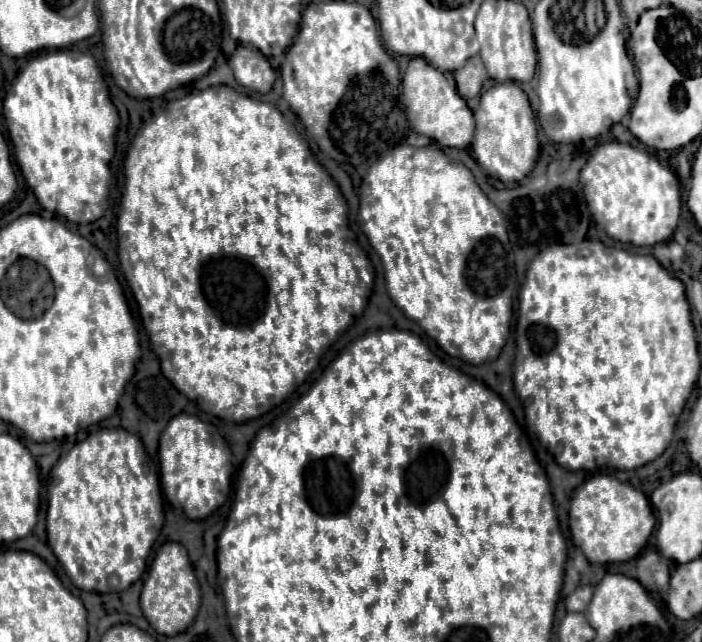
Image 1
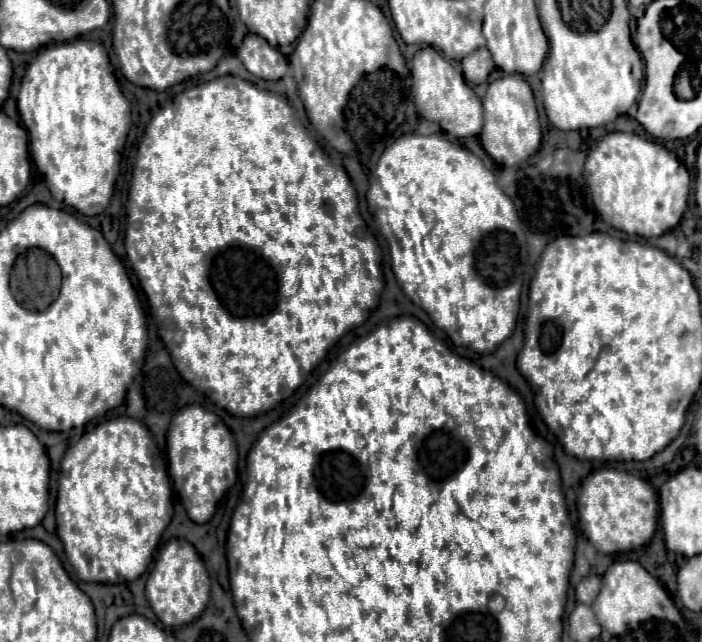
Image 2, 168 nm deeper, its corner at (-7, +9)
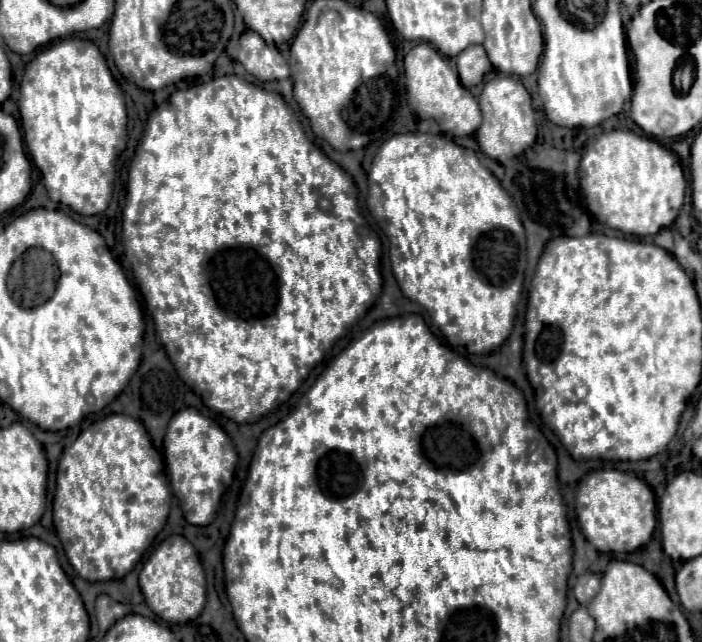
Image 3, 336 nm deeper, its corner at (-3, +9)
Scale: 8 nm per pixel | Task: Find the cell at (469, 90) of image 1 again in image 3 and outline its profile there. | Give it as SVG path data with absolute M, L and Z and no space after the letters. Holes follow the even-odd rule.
M469 45L463 53L457 57L457 71L461 77L461 83L465 87L477 85L483 81L483 75L489 73L493 67L487 59L487 53L481 45Z

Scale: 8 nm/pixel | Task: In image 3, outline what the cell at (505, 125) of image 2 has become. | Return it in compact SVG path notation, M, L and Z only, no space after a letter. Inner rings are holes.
M496 76L489 83L485 83L479 95L479 107L483 113L483 123L475 133L475 139L485 155L491 159L501 157L515 157L521 155L535 143L537 125L531 107L531 97L523 83L515 76Z

